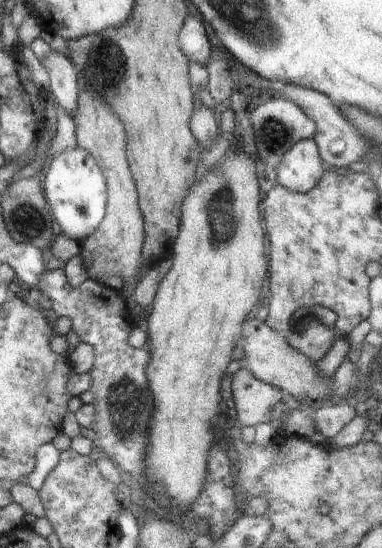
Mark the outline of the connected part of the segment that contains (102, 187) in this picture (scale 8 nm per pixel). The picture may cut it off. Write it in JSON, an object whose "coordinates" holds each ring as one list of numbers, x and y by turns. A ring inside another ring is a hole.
{"coordinates":[[80,145,66,149,54,156,49,167,40,176,43,193,51,208,55,222,62,233,81,243,98,228,106,210,106,178,103,168,97,163,95,156]]}

